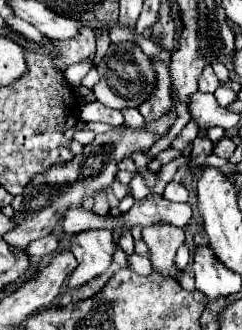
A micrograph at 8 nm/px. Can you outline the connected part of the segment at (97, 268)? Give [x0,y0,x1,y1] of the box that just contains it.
[70,229,114,287]

